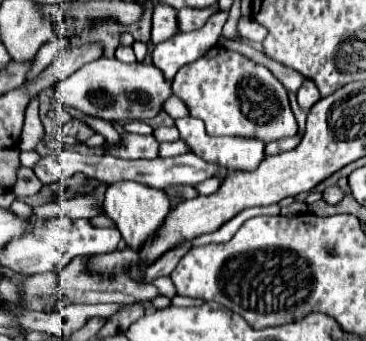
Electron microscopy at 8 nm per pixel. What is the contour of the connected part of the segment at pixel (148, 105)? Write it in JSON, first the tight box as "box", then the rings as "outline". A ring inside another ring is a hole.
{"box":[55,58,171,122],"outline":[[[115,58],[93,60],[73,72],[69,78],[55,84],[55,98],[59,102],[109,122],[155,118],[171,94],[171,80],[167,80],[157,66],[143,62],[125,64]]]}

